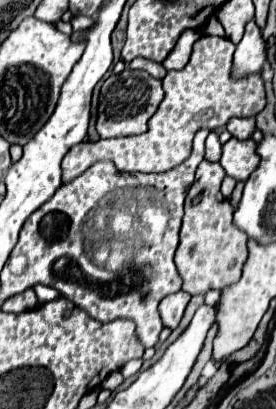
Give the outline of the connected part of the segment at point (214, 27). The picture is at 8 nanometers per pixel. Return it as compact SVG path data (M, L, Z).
M211 16L211 20L207 20L207 24L201 28L201 32L215 34L215 36L225 36L225 30L223 30L223 26L221 26L217 16Z

